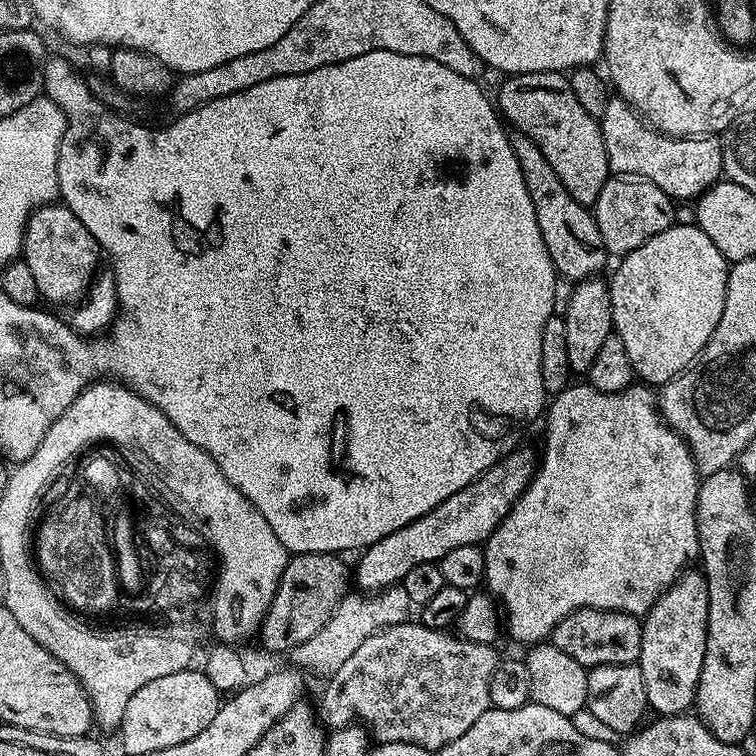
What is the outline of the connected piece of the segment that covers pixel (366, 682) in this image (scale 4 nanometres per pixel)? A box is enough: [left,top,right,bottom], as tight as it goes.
[318,622,498,750]

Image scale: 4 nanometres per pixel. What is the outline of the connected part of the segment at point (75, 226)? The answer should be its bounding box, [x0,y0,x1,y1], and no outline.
[22,202,102,304]

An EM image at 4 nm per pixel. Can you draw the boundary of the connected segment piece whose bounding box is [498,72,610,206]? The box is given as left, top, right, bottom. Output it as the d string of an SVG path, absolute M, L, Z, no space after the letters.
M517 72L509 75L500 88L498 111L515 131L525 132L546 154L546 162L554 166L554 174L570 190L574 202L595 205L602 186L608 181L606 142L602 142L602 130L597 117L589 114L574 98L568 76L562 72Z

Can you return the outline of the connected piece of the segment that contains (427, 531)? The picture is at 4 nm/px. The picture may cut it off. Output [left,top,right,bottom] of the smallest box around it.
[354,446,538,594]

